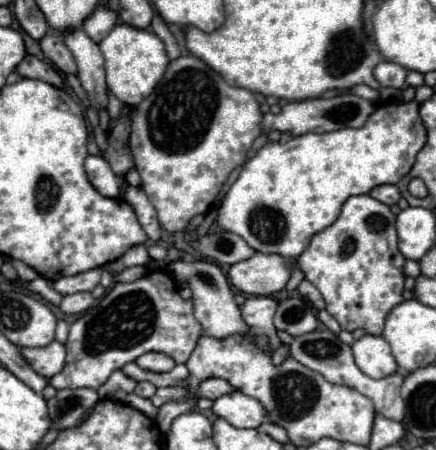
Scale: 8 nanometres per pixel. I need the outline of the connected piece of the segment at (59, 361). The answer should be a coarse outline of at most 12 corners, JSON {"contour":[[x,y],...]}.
{"contour":[[66,346],[22,348],[26,362],[52,378],[66,366]]}

